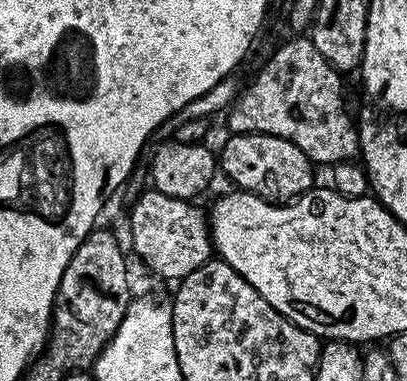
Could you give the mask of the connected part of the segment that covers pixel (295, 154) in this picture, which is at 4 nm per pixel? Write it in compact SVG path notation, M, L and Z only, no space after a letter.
M242 132L230 135L228 138L230 140L222 146L221 152L219 148L219 168L223 176L225 172L227 179L237 183L234 185L240 191L254 192L257 196L262 196L264 200L270 202L292 202L314 187L315 165L307 154L303 154L303 150L299 150L299 146L295 146L295 142L287 142L287 138L268 136L262 132Z

